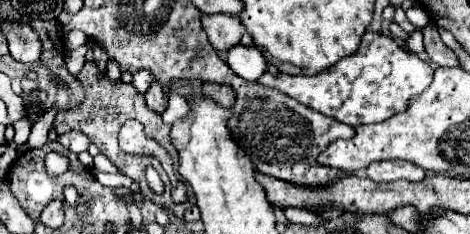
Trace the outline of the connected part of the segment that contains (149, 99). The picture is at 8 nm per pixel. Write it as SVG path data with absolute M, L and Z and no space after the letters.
M152 81L148 91L144 93L146 97L146 105L152 107L152 111L158 111L158 113L164 113L164 93L162 93L162 87L160 83Z

